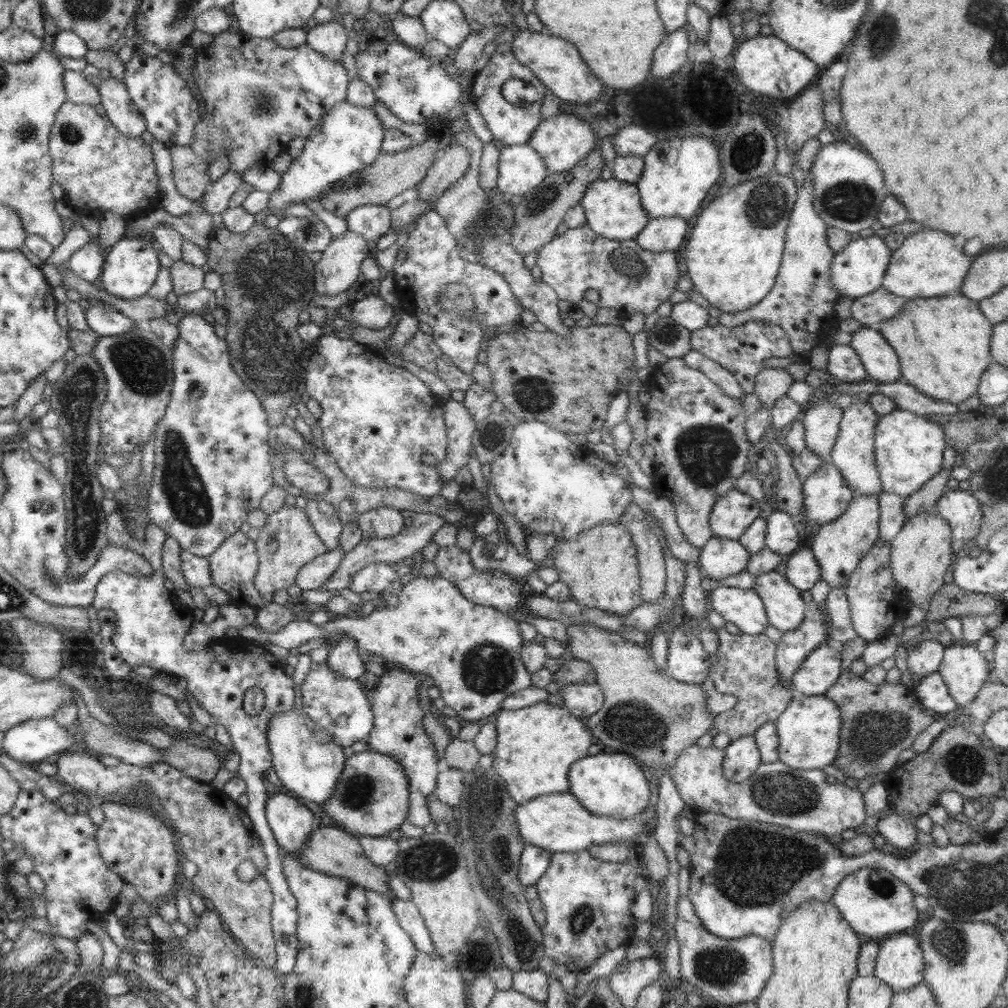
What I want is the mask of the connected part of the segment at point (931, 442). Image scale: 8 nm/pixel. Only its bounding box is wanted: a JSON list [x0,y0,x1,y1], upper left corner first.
[874,409,948,497]

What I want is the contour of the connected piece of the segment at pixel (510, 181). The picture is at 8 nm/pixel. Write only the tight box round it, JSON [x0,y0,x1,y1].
[497,143,547,197]

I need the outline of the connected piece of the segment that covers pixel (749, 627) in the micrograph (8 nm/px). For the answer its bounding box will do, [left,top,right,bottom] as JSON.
[707,586,768,635]

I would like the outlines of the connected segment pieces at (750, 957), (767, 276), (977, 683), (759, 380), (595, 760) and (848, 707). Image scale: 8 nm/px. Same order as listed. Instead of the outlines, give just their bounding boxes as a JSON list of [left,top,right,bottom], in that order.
[[676,896,773,1006],[684,171,798,312],[938,642,990,706],[754,366,794,408],[568,752,650,819],[824,668,936,780]]

